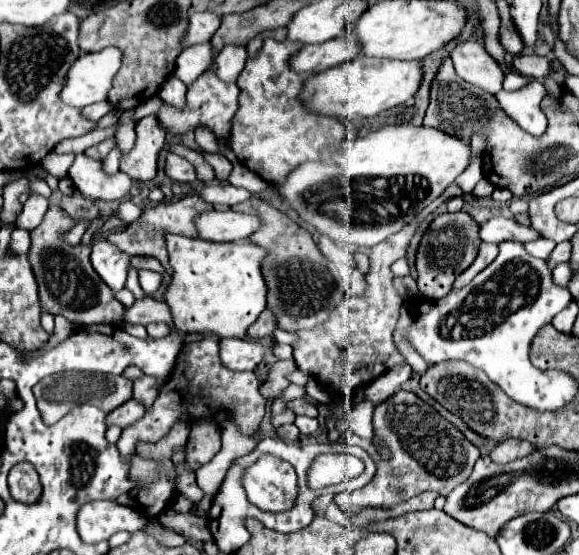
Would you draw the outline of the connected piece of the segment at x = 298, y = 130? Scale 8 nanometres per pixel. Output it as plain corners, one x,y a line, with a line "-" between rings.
266,39
260,53
246,61
236,81
240,89
238,111
232,119
228,145
242,165
270,183
282,183
302,161
318,161
322,147
338,145
338,141
346,137
346,125
342,119
312,115
300,103
298,95
302,83
312,73
294,73
288,67
288,59
298,47
302,47
302,43
278,43
274,39

